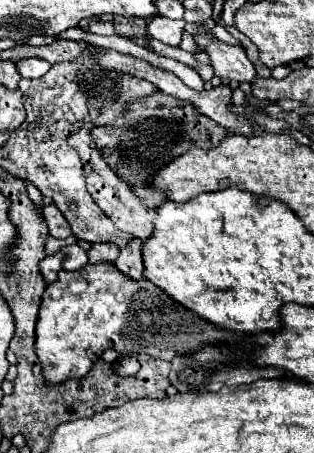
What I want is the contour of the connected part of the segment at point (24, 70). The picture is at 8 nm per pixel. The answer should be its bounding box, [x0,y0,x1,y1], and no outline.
[16,58,50,78]

